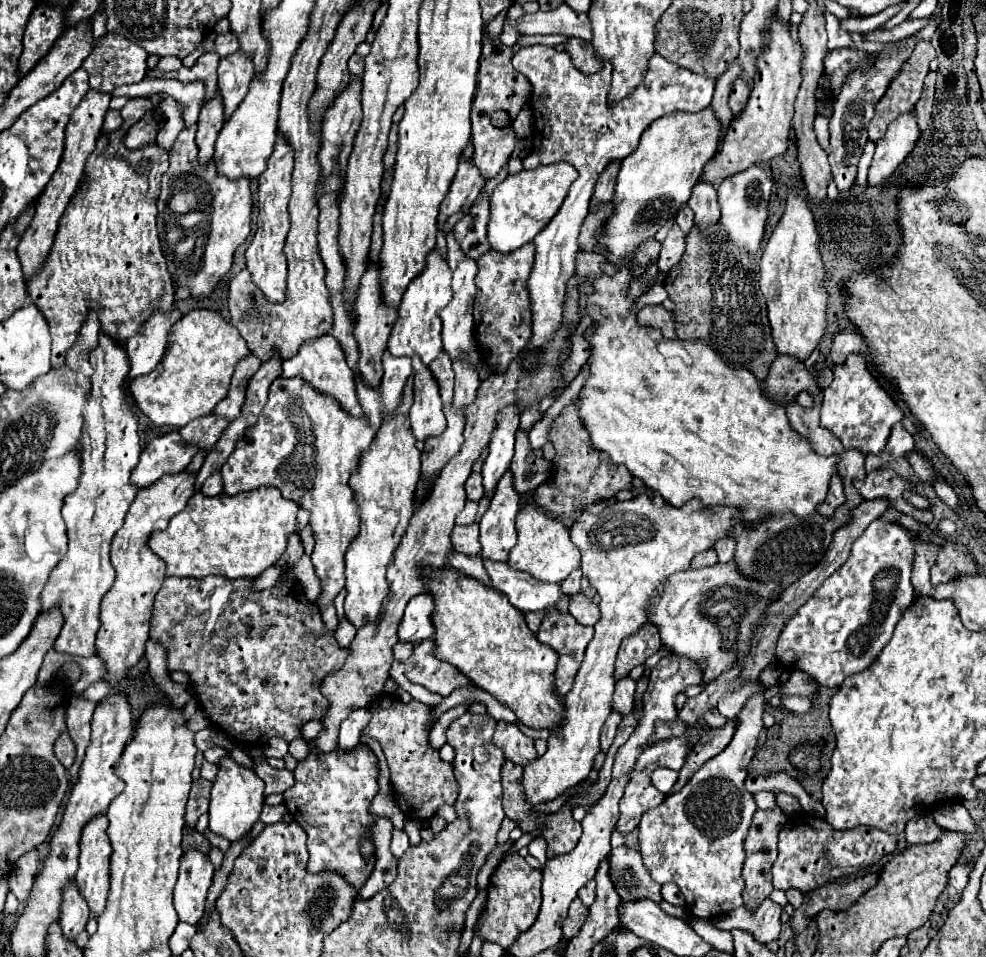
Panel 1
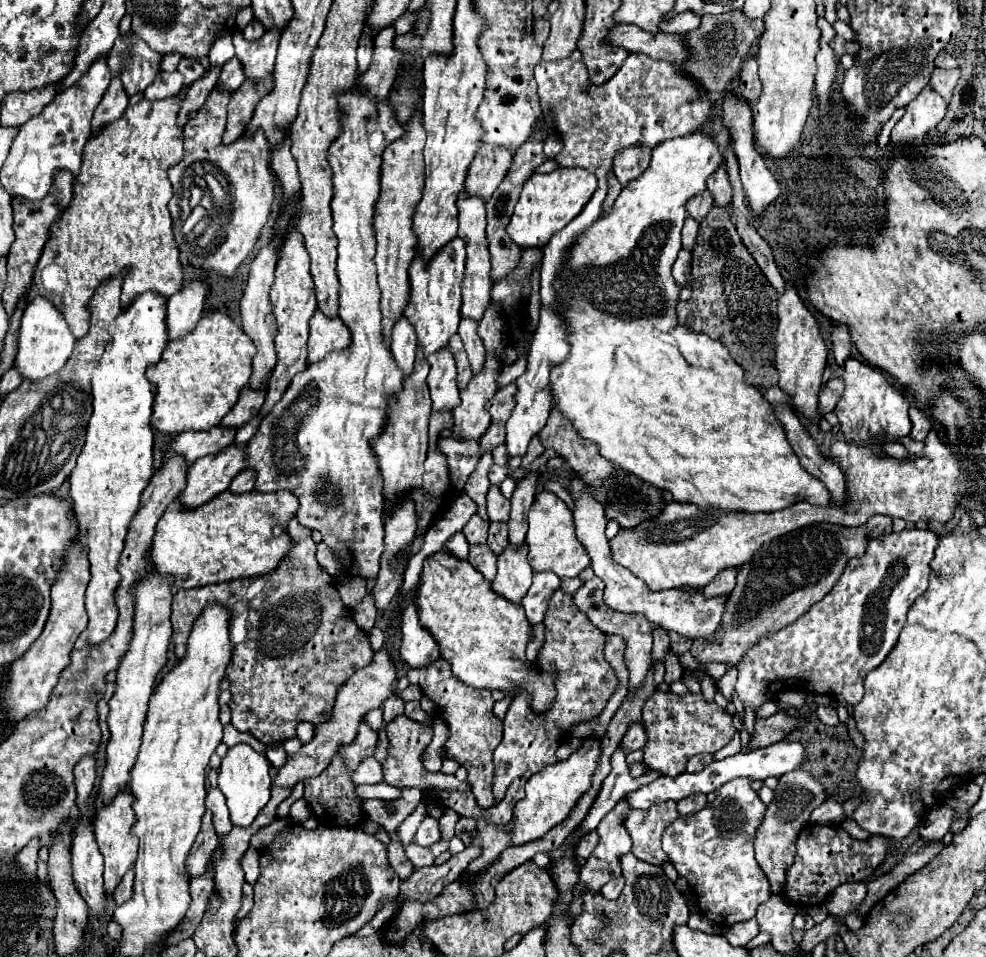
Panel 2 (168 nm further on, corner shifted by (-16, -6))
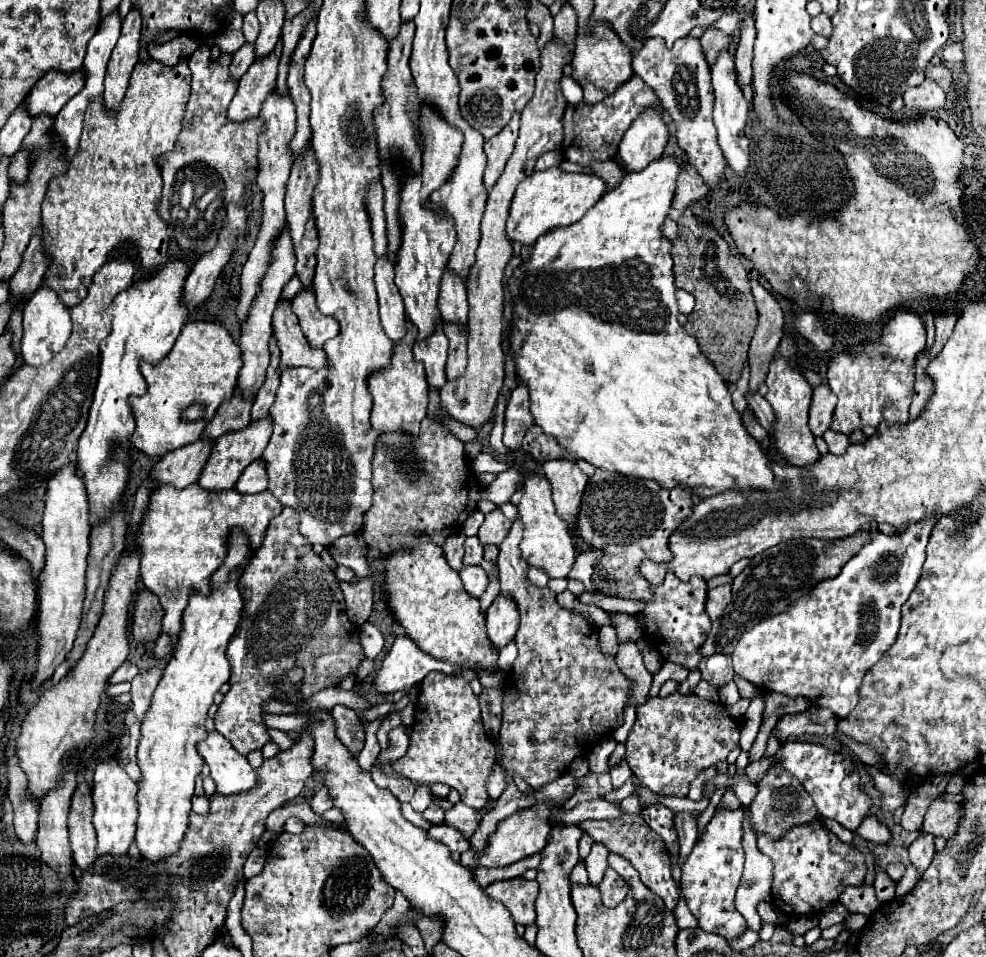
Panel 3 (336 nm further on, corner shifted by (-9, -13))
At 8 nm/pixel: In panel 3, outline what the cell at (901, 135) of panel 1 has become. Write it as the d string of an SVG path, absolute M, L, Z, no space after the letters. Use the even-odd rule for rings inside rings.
M925 80L921 86L909 88L903 94L903 100L905 100L903 114L911 118L911 116L917 116L919 112L933 112L943 108L945 92L933 80Z

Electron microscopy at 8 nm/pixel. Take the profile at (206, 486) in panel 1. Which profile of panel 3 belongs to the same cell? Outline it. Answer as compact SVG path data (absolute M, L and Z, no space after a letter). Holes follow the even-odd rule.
M261 460L249 464L249 468L245 468L245 472L241 474L241 478L237 480L235 490L239 494L257 494L267 490L267 472L265 472L265 464Z

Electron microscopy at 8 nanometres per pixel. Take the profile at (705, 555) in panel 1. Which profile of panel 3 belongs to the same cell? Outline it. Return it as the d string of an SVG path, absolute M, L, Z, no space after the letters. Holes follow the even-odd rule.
M723 584L723 586L717 586L707 592L705 610L711 620L717 620L721 616L721 612L729 604L729 598L731 598L731 584Z

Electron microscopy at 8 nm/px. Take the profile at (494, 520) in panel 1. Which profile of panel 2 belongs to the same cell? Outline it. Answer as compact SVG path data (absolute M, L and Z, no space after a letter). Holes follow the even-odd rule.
M508 545L506 551L498 555L498 575L492 581L492 591L510 603L522 603L532 585L532 567L526 553L526 545L518 549Z

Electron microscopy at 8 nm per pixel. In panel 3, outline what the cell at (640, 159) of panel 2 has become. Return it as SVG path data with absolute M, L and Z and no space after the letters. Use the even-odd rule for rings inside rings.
M645 110L625 132L619 150L617 164L625 174L641 172L653 160L663 156L669 132L657 110Z

